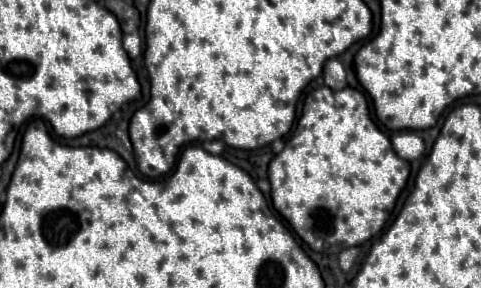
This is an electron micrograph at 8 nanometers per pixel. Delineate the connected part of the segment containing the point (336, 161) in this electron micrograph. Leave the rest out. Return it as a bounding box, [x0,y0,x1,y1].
[269,87,409,255]

